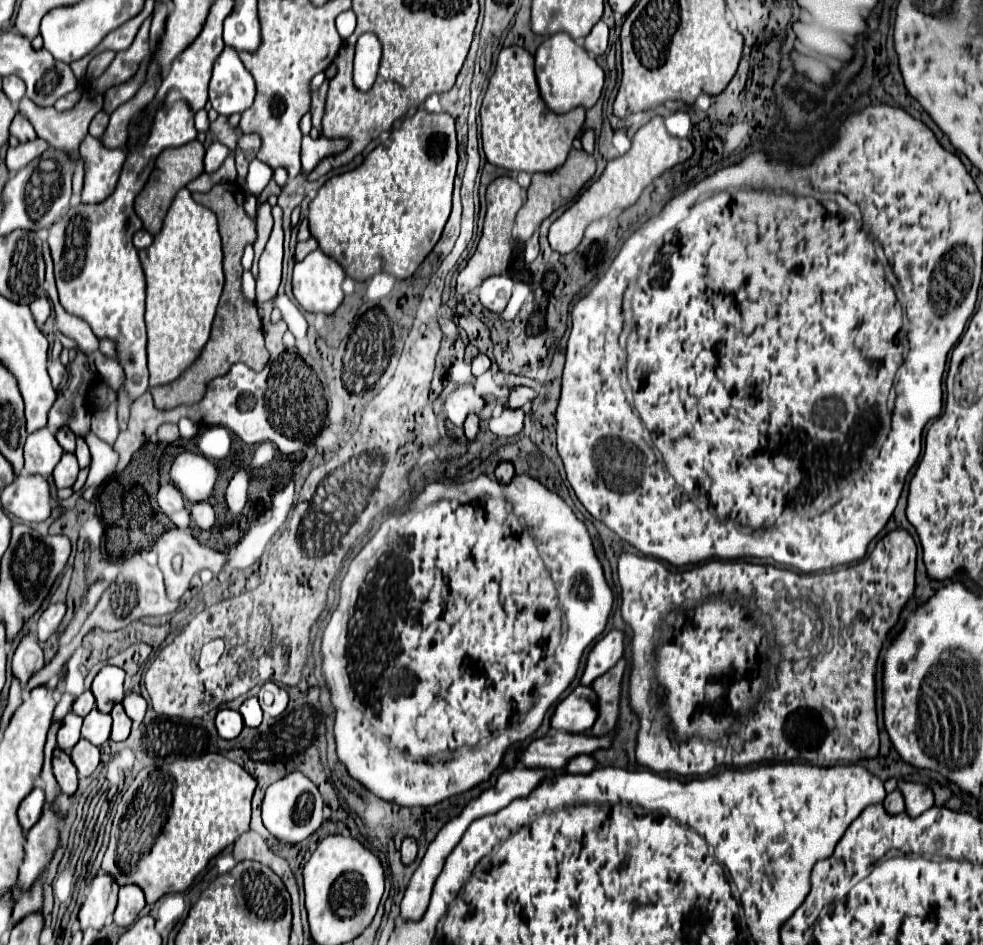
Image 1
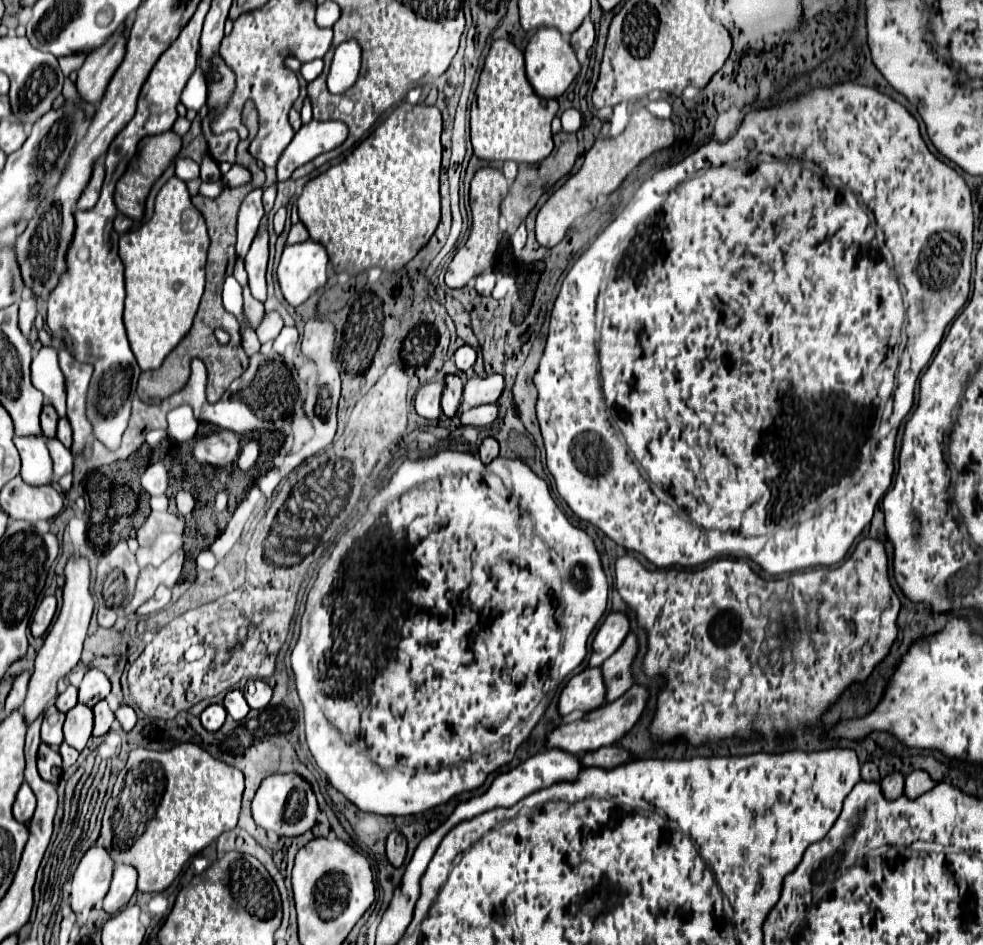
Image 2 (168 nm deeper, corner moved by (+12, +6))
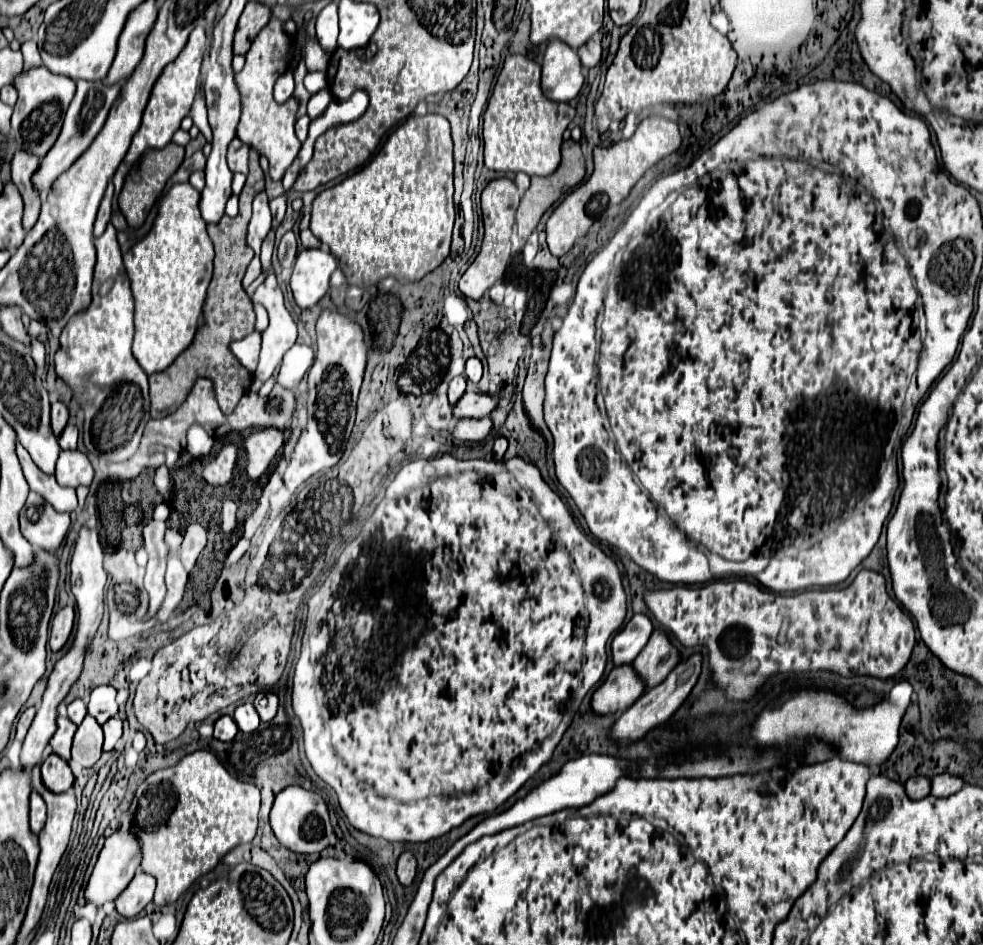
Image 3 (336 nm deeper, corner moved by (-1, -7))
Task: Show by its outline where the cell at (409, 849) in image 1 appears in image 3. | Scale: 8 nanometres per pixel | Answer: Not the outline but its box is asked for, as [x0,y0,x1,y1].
[396,851,416,887]

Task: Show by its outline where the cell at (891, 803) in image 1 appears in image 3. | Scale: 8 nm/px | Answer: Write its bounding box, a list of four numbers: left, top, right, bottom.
[904,775,932,799]

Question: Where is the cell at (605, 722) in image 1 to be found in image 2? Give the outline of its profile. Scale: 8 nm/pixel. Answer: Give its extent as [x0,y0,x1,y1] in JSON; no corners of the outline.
[601,634,637,704]

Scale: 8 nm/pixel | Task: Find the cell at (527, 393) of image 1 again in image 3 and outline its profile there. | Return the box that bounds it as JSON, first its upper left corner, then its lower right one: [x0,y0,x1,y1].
[452,391,496,417]

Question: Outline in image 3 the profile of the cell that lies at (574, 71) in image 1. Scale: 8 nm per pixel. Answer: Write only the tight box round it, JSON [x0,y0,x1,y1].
[542,39,584,101]

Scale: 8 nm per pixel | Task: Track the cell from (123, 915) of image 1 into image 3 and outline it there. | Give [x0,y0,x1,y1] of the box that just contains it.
[116,871,156,919]

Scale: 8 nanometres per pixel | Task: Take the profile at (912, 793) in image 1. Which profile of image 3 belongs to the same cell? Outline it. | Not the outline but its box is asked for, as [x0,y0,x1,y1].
[932,773,964,797]

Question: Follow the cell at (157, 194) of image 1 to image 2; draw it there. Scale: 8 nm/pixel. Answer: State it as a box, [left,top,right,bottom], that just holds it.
[115,132,181,222]

